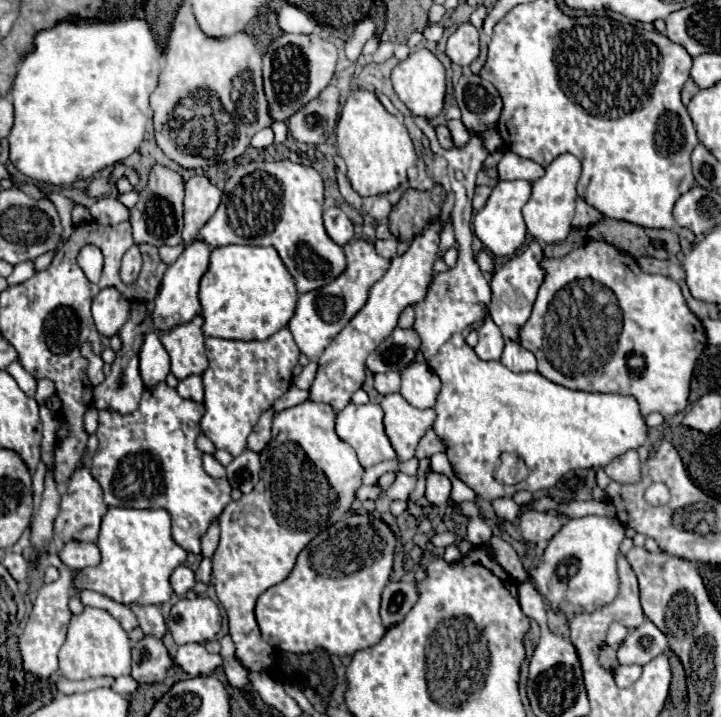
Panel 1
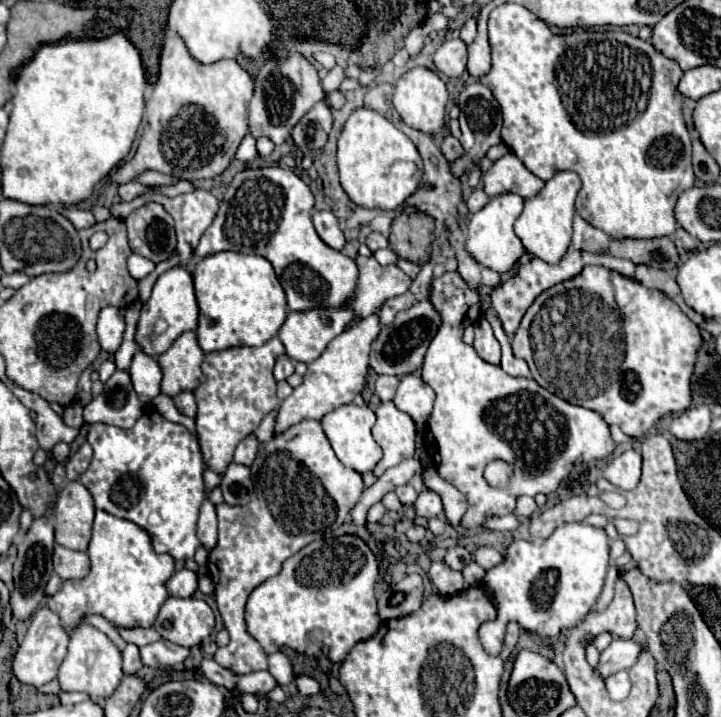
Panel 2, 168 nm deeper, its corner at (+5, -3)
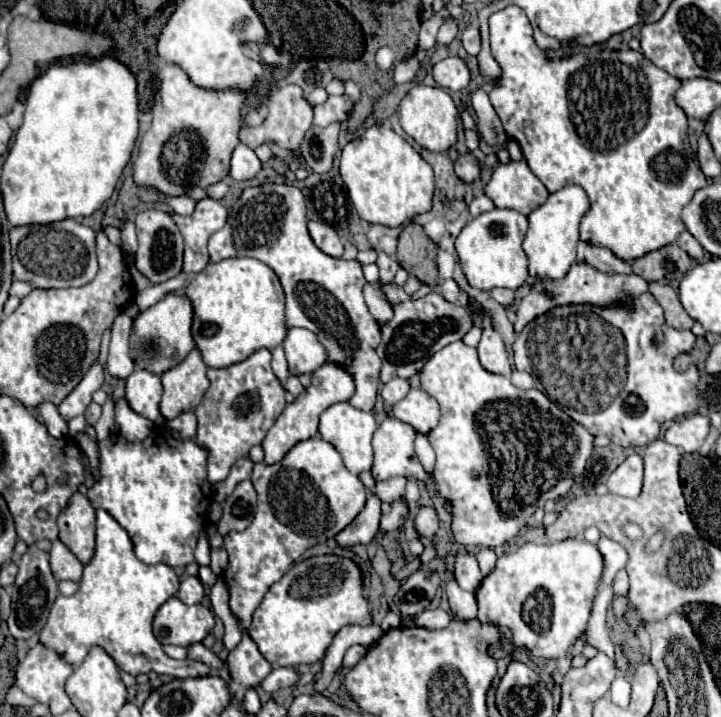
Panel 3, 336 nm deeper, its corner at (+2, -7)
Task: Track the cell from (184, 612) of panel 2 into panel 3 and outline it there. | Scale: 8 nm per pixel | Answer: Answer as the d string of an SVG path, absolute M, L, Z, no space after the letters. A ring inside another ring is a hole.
M178 598L166 600L154 616L154 634L160 644L190 646L202 642L214 628L214 614L202 606L186 606Z

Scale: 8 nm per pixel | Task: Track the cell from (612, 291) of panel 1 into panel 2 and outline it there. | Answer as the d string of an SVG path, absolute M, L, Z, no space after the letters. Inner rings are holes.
M585 266L573 280L561 282L531 304L511 340L513 354L523 358L535 382L551 394L603 416L607 424L617 424L627 436L641 438L667 412L683 412L691 406L691 374L701 332L681 308L663 292L641 286L603 266Z

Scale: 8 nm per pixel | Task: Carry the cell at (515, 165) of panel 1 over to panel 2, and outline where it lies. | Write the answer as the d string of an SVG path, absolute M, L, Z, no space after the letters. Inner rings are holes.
M507 152L503 158L493 162L493 166L483 174L483 190L489 198L513 192L527 200L539 194L543 186L545 182L531 174L513 152Z

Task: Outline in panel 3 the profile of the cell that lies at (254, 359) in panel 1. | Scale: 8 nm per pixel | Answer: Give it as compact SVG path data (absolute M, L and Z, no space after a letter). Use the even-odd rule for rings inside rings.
M262 348L238 364L226 368L208 368L210 388L194 412L198 418L196 442L208 450L208 480L212 484L224 480L230 472L230 466L248 454L252 446L264 440L266 432L286 406L286 390L274 376L270 358L270 350Z

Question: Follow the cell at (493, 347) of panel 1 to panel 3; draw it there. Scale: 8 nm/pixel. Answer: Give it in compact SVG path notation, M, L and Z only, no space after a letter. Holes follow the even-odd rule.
M490 324L482 328L482 340L478 344L478 356L480 356L480 364L488 372L510 376L508 352L504 348L504 342L502 342L500 334Z

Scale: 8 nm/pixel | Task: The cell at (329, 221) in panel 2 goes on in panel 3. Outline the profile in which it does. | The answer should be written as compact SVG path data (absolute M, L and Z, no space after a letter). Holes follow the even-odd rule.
M308 222L308 230L310 230L310 236L312 236L314 244L322 252L326 252L326 254L330 254L334 258L342 256L344 244L342 244L340 236L336 234L336 230L330 224L326 224L326 222Z

